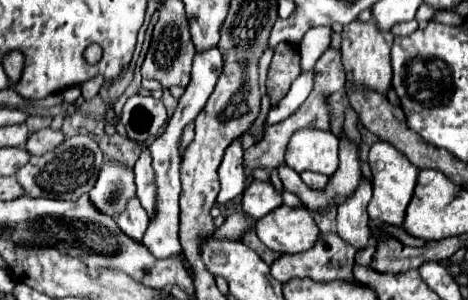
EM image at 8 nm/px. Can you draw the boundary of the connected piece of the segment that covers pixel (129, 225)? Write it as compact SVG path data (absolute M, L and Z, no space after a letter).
M130 200L126 210L120 216L116 216L116 224L134 242L142 242L142 236L146 232L146 224L150 224L150 220L148 220L148 214L142 208L140 200Z

